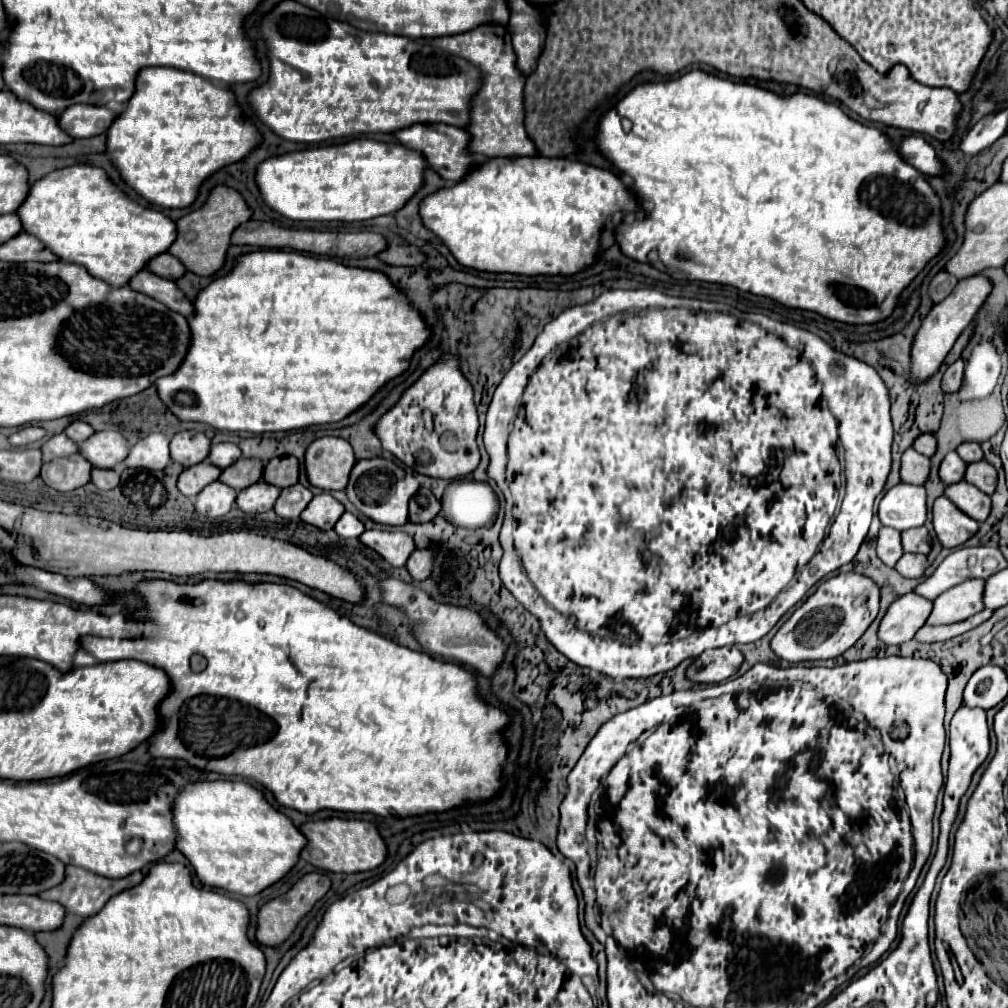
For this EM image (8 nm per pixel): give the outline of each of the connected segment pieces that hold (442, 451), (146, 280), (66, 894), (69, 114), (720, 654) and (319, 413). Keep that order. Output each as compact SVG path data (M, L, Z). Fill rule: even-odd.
M443 354L441 362L427 370L419 382L401 396L399 404L377 422L375 432L387 452L395 454L407 466L417 468L419 474L459 480L471 474L481 462L481 452L475 444L477 428L479 420L473 402L473 388L459 372L459 362L451 354ZM425 408L433 414L433 432L427 432L421 420Z
M143 270L129 282L129 286L141 294L149 294L151 298L163 302L165 306L183 314L185 318L189 318L189 314L193 314L193 302L183 296L183 292L179 290L179 286L173 280L165 280L149 270Z
M67 866L65 882L51 890L45 890L39 896L63 904L71 914L89 918L97 914L105 906L105 902L113 896L113 884L115 884L115 894L119 894L121 890L129 890L137 886L141 880L143 880L143 872L133 872L131 876L121 880L109 880L85 868Z
M73 104L59 116L59 124L71 138L91 138L105 134L113 118L117 118L117 114L107 106Z
M723 646L705 650L687 670L687 678L699 684L715 684L731 678L743 662L743 654L737 646Z
M259 250L259 252L251 252L251 254L237 258L237 264L231 274L213 280L205 290L199 292L199 296L195 300L195 316L189 318L189 328L191 328L191 348L189 348L185 362L181 364L181 368L175 374L163 376L155 382L161 400L167 404L167 408L179 420L195 420L195 422L209 424L217 430L253 432L253 434L287 432L287 430L307 428L313 424L339 422L339 420L347 418L351 412L365 406L389 380L407 372L415 350L423 348L431 340L431 328L425 324L423 316L411 304L411 300L405 296L405 292L401 288L397 288L387 278L387 274L383 274L379 270L345 266L335 260L313 258L313 256L291 252L291 250ZM177 392L193 394L193 398L195 398L193 404L191 406L177 404L175 402Z

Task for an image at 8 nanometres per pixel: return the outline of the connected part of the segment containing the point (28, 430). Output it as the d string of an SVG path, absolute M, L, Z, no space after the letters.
M23 426L15 434L9 436L9 442L13 446L27 446L27 444L33 444L33 442L41 440L43 436L45 436L43 428L39 428L39 426Z

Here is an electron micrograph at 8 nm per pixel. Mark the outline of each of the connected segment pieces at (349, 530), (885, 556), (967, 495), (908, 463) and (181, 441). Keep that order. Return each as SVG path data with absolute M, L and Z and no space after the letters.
M345 512L335 524L335 532L341 538L359 538L365 532L365 524L351 512Z
M881 528L879 538L877 538L877 556L887 564L895 566L899 558L903 556L903 546L901 546L901 532L893 528Z
M961 480L957 484L951 484L945 490L945 496L959 508L963 510L967 516L971 516L977 522L987 520L989 512L991 512L991 498L985 496L977 486Z
M909 448L901 458L901 480L907 484L925 484L931 472L931 460Z
M185 430L171 440L171 460L183 464L185 468L203 462L209 456L211 440L203 432Z

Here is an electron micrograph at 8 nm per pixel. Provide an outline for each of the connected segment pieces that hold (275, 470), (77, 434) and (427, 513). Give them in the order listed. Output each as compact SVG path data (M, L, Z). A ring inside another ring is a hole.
M283 456L273 458L265 466L263 480L277 486L277 488L289 488L297 484L299 480L299 460L295 456Z
M75 420L65 430L65 434L69 434L69 438L73 438L73 442L77 442L77 444L83 444L93 432L95 432L93 426L87 424L87 422L81 422L81 420Z
M411 500L409 504L409 520L411 522L429 522L431 518L435 518L441 510L441 504L439 500L429 500L427 506L421 506L417 500Z

